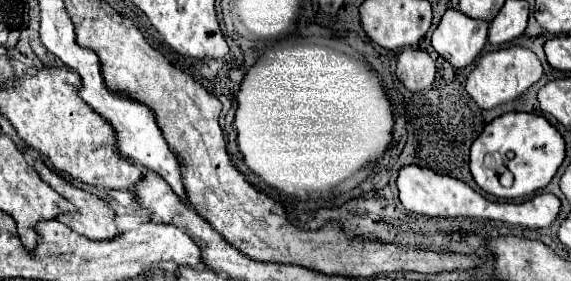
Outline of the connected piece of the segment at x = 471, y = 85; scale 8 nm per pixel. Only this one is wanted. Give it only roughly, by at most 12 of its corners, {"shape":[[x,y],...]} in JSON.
{"shape":[[511,45],[485,53],[465,89],[481,109],[513,101],[543,75]]}

